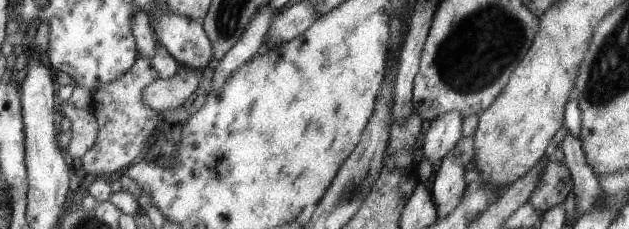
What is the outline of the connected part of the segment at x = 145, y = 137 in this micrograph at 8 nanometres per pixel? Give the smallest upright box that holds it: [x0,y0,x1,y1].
[80,45,180,177]

